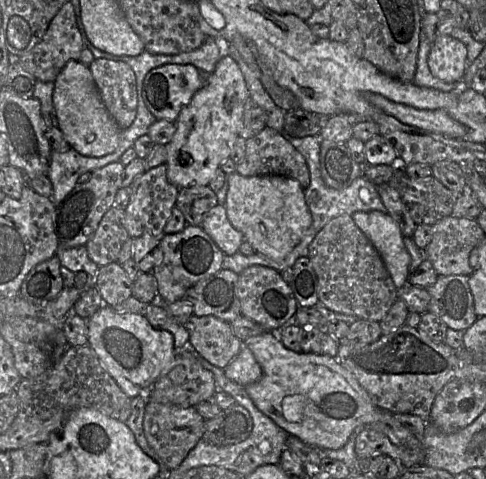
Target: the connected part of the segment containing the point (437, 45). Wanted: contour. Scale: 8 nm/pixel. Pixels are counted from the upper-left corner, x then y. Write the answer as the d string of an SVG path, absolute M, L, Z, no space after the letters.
M451 35L439 36L431 44L427 61L434 77L447 83L457 82L466 72L467 49Z

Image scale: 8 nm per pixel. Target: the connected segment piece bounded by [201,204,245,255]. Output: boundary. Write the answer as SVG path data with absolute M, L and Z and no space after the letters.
M217 204L205 216L201 228L225 255L233 255L245 241L243 234L230 223L224 205Z

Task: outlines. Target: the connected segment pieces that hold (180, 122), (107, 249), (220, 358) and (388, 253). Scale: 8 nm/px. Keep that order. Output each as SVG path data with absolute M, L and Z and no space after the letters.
M229 55L223 56L215 70L206 76L204 86L198 90L190 103L183 107L175 121L176 131L167 147L167 177L178 188L207 186L214 178L220 164L230 158L232 147L243 128L244 112L252 103L244 75L238 63Z
M116 206L111 207L86 244L90 259L99 267L117 262L120 250L129 238L125 227L125 211Z
M192 315L185 324L189 332L189 345L212 365L224 369L240 352L243 342L233 333L231 324L215 316Z
M380 211L355 212L351 217L380 254L396 288L402 289L407 285L410 256L395 221Z

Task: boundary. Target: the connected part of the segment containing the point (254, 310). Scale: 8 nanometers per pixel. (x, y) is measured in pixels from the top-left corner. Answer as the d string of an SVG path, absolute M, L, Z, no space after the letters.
M261 265L249 266L239 274L237 297L241 315L260 324L265 332L278 333L285 325L293 323L299 308L293 290L283 280L280 272Z

